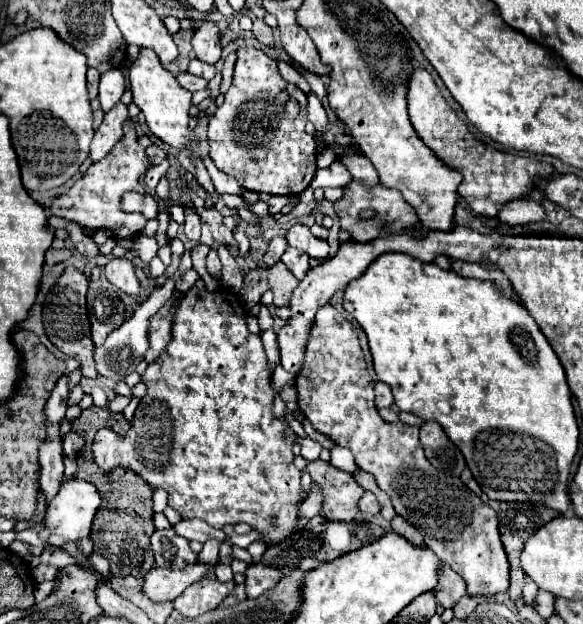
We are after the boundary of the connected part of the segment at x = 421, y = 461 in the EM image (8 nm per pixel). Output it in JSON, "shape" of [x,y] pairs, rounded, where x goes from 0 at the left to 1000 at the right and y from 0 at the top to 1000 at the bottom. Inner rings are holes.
{"shape":[[[559,487],[542,500],[532,545],[525,558],[525,580],[508,603],[508,625],[511,625],[511,651],[521,667],[535,676],[539,689],[566,699],[580,715],[593,715],[604,721],[611,744],[642,760],[648,779],[672,798],[679,824],[693,827],[703,840],[720,846],[727,859],[727,872],[748,885],[748,891],[768,904],[779,917],[786,917],[799,936],[806,955],[851,955],[858,949],[871,949],[875,942],[875,920],[871,920],[871,897],[868,885],[858,869],[854,856],[854,830],[851,821],[827,808],[816,792],[810,792],[789,766],[765,763],[762,756],[748,753],[727,731],[727,721],[717,705],[717,686],[696,683],[683,676],[659,676],[648,663],[642,647],[642,609],[631,603],[628,580],[621,558],[614,551],[614,538],[607,522],[569,490]]]}

